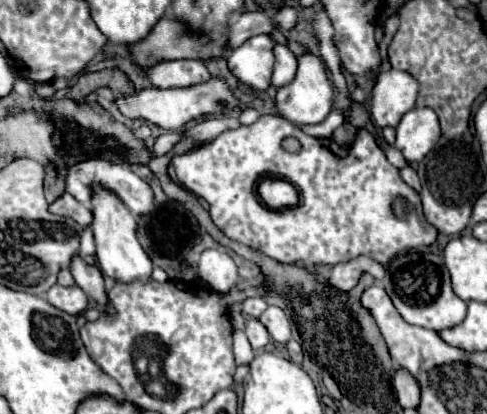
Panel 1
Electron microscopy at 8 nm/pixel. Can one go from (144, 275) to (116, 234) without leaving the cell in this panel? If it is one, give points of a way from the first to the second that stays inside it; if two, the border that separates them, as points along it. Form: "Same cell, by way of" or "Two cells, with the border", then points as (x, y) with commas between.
Same cell, by way of (134, 254)

